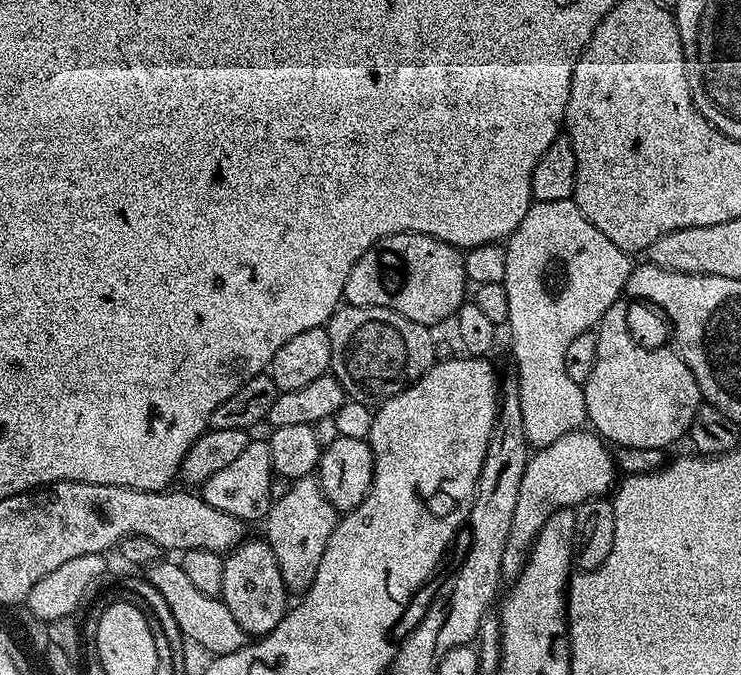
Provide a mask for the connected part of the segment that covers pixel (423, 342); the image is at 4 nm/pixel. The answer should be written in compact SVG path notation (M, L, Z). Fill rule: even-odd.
M373 304L341 306L329 317L326 327L332 355L330 372L340 381L345 397L350 400L379 406L422 378L437 363L433 329L389 308Z

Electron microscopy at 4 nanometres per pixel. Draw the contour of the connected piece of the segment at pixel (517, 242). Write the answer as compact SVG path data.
M575 199L563 200L562 202L535 201L526 210L526 218L522 218L518 230L514 230L512 235L508 237L506 241L506 278L504 279L503 286L514 301L515 319L532 320L516 336L517 373L515 372L515 375L520 382L522 426L526 426L526 438L533 449L550 446L552 442L558 442L558 438L562 438L564 434L570 434L585 427L588 411L586 410L584 389L578 382L574 382L574 378L570 378L570 374L566 374L566 349L570 347L570 342L574 342L574 338L578 338L578 334L586 334L593 331L606 314L606 310L610 310L610 306L614 306L614 302L625 295L624 287L630 278L633 267L633 257L629 253L622 251L618 246L614 246L614 242L610 242L610 238L606 238L606 234L602 234L602 230L598 230L598 226L591 224L584 217L579 206L576 205Z

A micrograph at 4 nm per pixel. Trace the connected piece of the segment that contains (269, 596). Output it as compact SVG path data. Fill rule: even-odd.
M245 539L224 556L219 599L224 601L226 610L234 614L234 622L238 622L249 637L264 636L274 630L278 622L282 622L290 607L290 593L284 587L282 570L278 570L278 558L274 558L274 550L270 550L267 540Z

